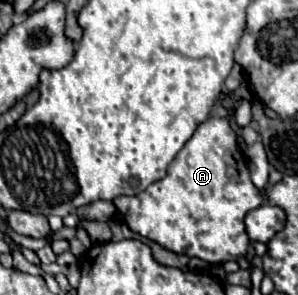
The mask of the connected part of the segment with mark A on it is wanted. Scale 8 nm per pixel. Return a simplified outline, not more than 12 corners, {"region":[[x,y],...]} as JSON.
{"region":[[208,118],[138,196],[132,232],[238,262],[264,204],[226,118]]}

